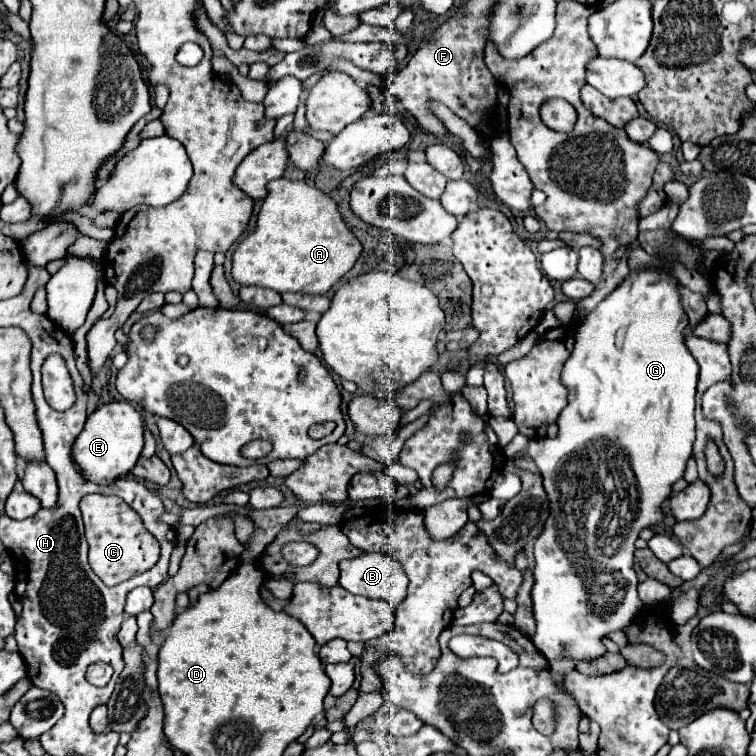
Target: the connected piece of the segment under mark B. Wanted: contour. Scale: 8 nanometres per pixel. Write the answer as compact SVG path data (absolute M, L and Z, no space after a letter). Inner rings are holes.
M365 553L357 559L341 561L341 565L339 565L339 569L341 569L339 585L353 595L361 595L361 597L367 597L367 599L383 599L391 607L397 607L407 595L407 577L405 577L405 573L401 573L401 567L395 565L395 563L397 561L393 561L385 553Z

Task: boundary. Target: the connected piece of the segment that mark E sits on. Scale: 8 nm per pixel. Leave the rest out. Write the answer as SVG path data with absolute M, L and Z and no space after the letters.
M127 401L105 403L87 417L85 429L81 431L73 445L73 457L79 469L85 473L85 477L89 477L89 481L109 485L109 481L115 481L117 477L129 473L135 467L145 445L143 433L145 433L143 417L131 403Z

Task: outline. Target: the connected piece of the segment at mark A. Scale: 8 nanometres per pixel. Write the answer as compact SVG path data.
M275 179L269 183L269 195L265 197L257 229L247 235L233 253L233 279L239 285L255 285L255 287L269 287L277 293L307 293L307 295L325 295L347 271L353 269L361 255L361 243L347 229L341 213L337 211L335 201L325 195L323 191L303 183L303 181L289 181L289 179Z

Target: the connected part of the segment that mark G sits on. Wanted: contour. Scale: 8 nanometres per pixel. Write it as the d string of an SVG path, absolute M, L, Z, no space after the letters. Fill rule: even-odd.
M663 257L661 267L641 267L641 269L631 271L623 279L621 285L617 285L591 313L587 313L585 321L577 327L575 349L563 367L561 379L569 389L569 405L561 411L561 415L557 419L559 435L555 439L549 439L549 437L547 439L531 439L529 447L525 451L537 463L539 473L543 475L543 485L545 485L545 491L549 495L549 507L551 507L545 529L543 529L541 537L537 537L537 541L535 541L535 569L533 569L535 583L533 583L533 591L531 591L533 615L535 615L535 623L537 623L537 629L535 629L535 635L531 637L531 641L545 659L577 659L577 661L599 659L607 653L603 641L611 633L629 627L633 621L637 621L641 617L643 603L637 595L639 581L637 581L637 575L633 569L635 539L637 539L641 529L653 527L655 523L659 523L663 519L663 503L671 495L671 485L683 477L685 465L691 457L691 449L693 449L693 441L695 441L693 411L695 411L695 387L697 387L699 365L693 359L693 355L689 353L689 349L685 347L683 331L685 331L689 319L687 319L687 313L681 305L679 281L671 275L669 267L671 267L671 261L667 257ZM579 471L585 479L593 479L593 481L579 481ZM611 471L615 471L615 481L603 481L607 477L607 473L611 473Z

